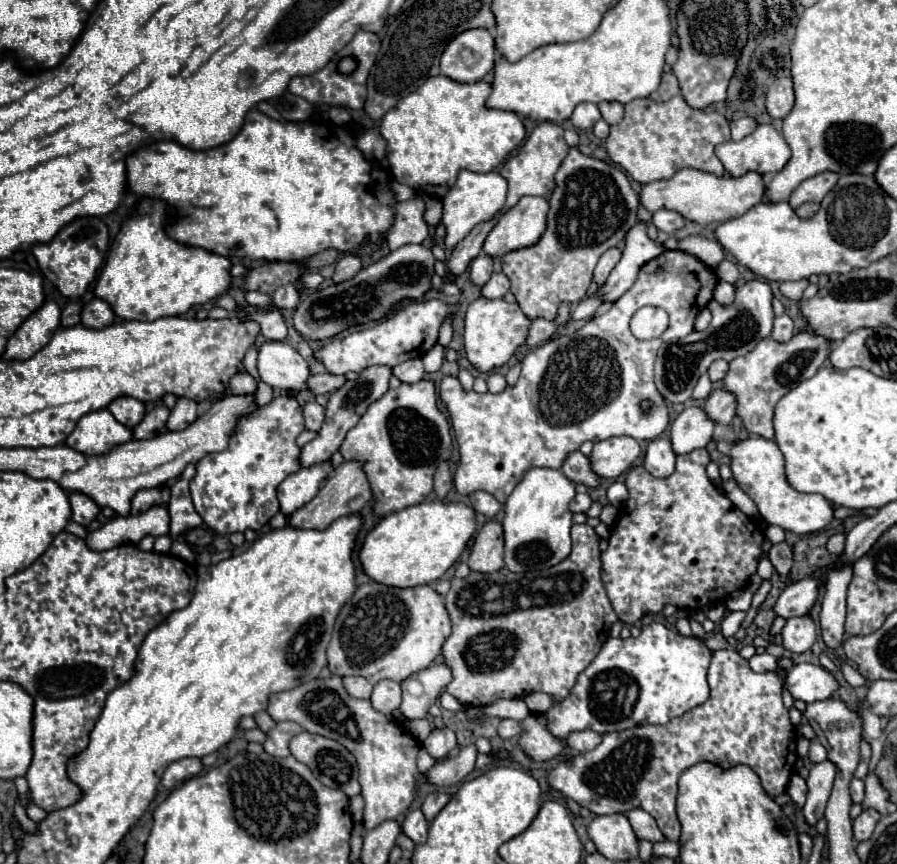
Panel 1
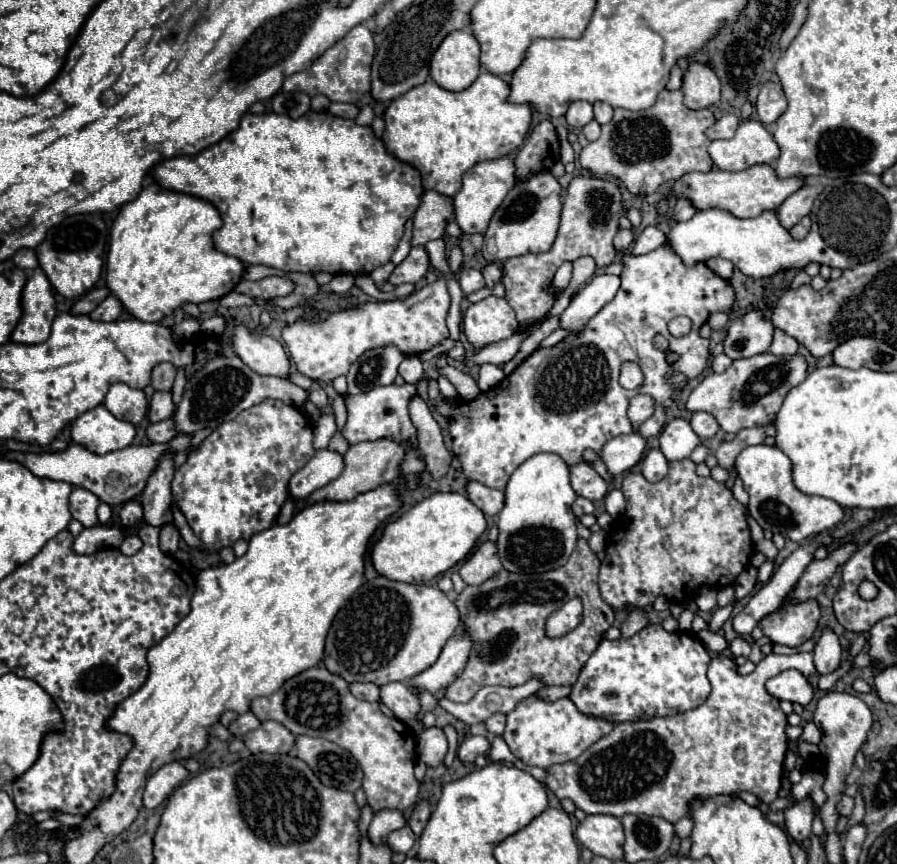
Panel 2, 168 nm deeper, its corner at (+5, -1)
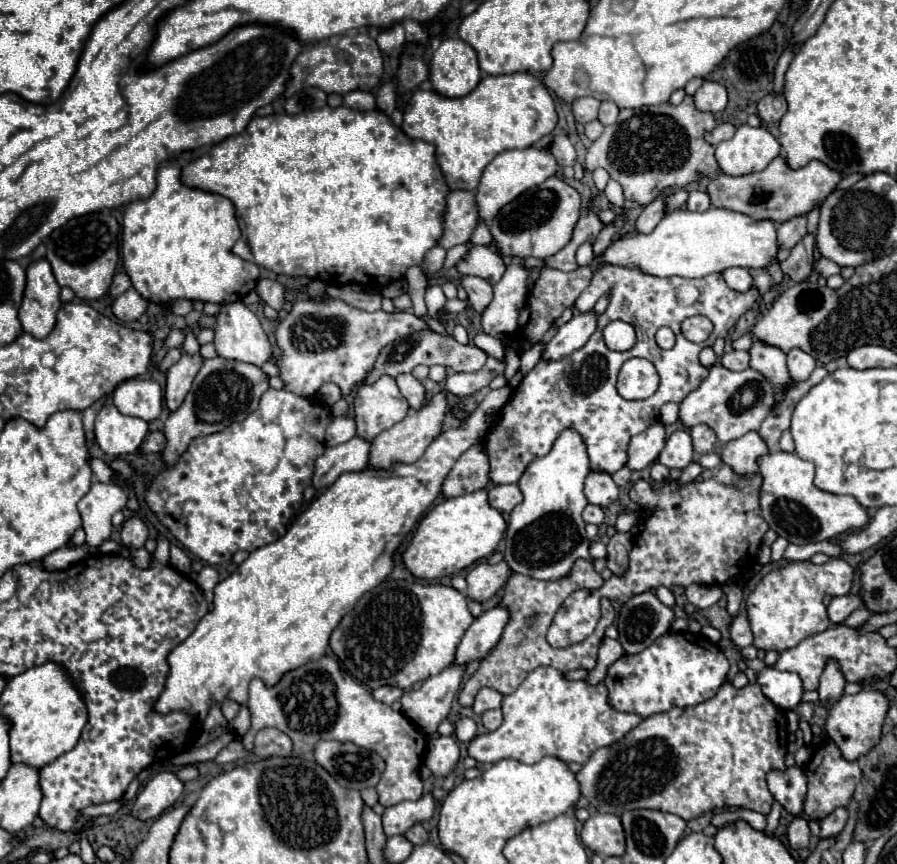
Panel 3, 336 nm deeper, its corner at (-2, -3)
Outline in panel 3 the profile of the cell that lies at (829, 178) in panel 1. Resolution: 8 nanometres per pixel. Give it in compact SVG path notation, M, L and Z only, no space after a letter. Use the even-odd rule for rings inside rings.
M796 216L796 218L790 218L788 222L782 222L778 226L776 262L784 262L790 250L804 238L804 234L806 234L806 216Z

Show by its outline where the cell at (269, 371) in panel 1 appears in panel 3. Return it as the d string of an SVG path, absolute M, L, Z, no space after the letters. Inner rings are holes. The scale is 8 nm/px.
M240 300L220 306L220 312L216 314L216 324L214 324L214 346L218 356L222 358L248 362L254 366L262 366L266 360L272 358L272 346L266 338L266 332L260 326L258 316Z

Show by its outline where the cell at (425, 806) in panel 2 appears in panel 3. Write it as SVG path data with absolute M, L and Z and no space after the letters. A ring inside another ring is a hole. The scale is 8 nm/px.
M414 824L414 826L412 826L404 836L406 836L406 840L408 840L408 842L412 842L414 846L424 844L424 842L428 842L428 838L430 838L430 836L428 836L428 832L426 832L420 824Z

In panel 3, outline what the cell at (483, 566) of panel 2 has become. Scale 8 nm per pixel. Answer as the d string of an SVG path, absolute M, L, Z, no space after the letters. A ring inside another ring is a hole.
M500 562L496 566L476 564L466 574L468 580L466 596L478 604L484 604L506 584L508 576L510 576L510 568L506 562Z

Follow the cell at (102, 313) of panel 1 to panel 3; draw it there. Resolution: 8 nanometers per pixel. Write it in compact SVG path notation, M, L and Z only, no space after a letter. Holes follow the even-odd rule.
M128 288L124 294L120 294L114 304L112 304L112 310L114 314L118 316L118 320L122 322L132 322L132 320L138 320L148 308L148 300L142 298L134 288Z

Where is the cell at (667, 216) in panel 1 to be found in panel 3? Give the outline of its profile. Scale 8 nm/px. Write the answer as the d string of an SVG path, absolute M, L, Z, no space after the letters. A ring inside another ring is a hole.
M690 192L688 210L692 210L692 212L704 212L708 208L710 208L710 196L706 192Z

